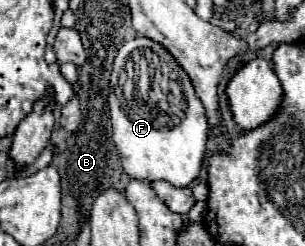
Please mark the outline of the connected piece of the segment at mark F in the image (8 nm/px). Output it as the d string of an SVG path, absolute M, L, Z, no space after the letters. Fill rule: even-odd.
M136 37L126 41L114 59L110 75L112 137L124 171L142 181L168 181L182 189L198 179L206 155L208 121L186 71L156 41Z

